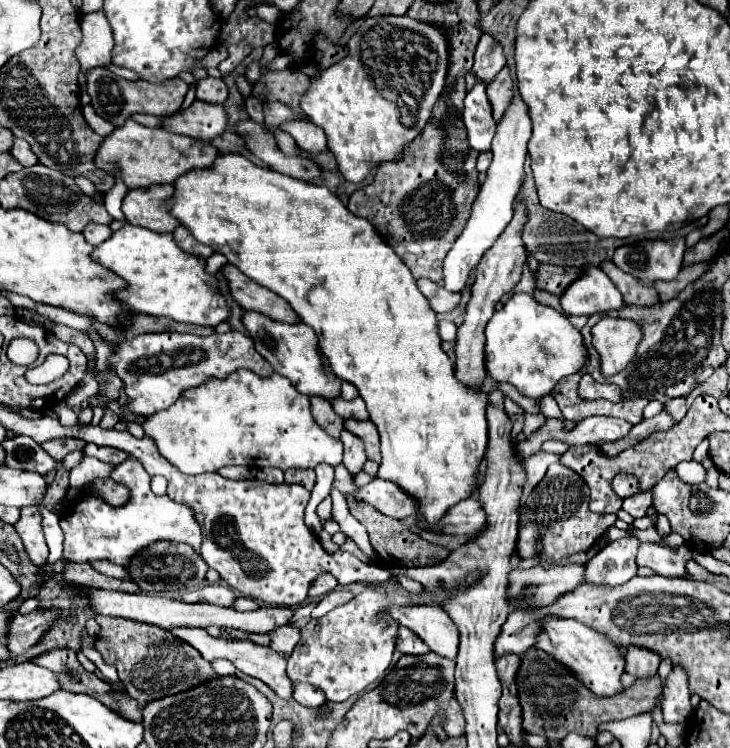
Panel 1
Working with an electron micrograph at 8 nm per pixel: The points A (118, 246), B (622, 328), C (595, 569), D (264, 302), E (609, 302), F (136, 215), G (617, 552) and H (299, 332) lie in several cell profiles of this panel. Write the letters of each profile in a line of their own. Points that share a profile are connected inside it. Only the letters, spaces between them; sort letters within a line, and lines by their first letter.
A
B
C G
D
E
F
H

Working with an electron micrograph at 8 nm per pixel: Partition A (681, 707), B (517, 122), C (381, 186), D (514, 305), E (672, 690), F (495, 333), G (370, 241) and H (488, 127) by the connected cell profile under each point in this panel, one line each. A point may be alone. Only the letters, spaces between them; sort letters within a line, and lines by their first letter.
A E
B
C
D F
G
H

